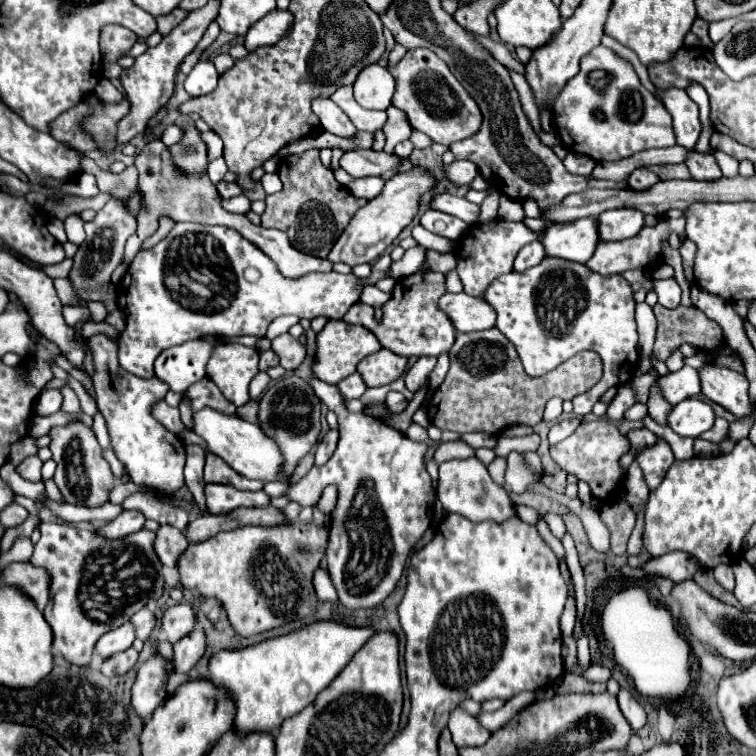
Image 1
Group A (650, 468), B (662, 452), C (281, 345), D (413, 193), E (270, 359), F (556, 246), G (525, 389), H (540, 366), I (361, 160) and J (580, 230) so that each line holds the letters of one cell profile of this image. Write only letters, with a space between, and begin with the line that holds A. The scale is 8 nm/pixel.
A B
C
D
E
F J
G
H
I

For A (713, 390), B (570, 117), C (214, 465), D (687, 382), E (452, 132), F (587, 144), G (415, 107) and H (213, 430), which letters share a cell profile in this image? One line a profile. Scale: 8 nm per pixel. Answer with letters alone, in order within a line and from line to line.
A
B F
C
D
E G
H

